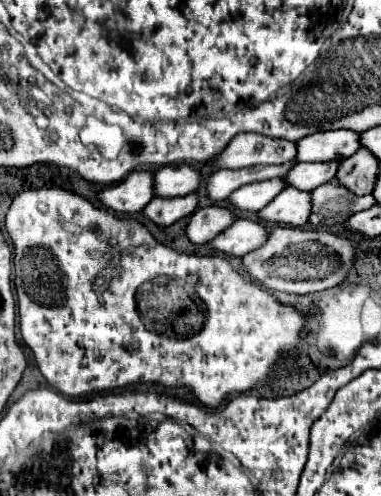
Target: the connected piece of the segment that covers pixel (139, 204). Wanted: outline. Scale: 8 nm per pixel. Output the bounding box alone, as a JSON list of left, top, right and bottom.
[97,171,153,213]

